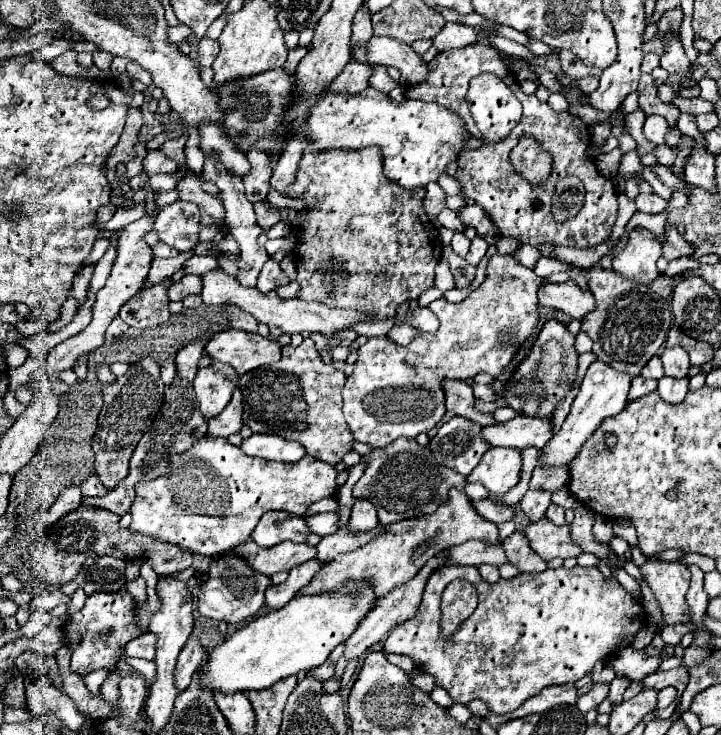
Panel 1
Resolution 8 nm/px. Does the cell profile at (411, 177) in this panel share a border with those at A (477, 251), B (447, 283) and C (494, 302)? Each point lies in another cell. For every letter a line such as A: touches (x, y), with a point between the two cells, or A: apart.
A: apart
B: apart
C: apart

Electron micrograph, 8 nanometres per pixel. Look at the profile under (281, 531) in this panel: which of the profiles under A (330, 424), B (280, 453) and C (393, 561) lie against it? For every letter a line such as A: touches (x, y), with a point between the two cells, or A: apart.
A: apart
B: apart
C: apart

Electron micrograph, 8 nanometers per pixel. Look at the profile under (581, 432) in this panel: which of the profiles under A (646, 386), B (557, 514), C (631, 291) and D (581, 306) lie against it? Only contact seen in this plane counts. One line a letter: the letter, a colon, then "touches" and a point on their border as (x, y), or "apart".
A: touches (628, 389)
B: apart
C: touches (615, 368)
D: apart

